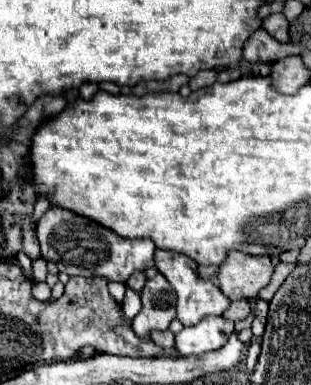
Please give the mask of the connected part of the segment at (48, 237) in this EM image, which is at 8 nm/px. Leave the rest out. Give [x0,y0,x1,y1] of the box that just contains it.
[36,206,154,282]

